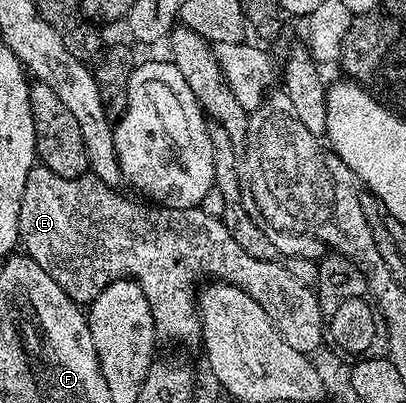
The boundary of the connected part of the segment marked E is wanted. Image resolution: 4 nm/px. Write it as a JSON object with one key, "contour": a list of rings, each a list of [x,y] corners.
{"contour":[[[37,165],[33,167],[30,177],[26,177],[26,189],[22,193],[22,209],[20,210],[20,241],[23,254],[29,255],[74,302],[91,305],[104,289],[119,279],[134,279],[139,283],[142,293],[146,293],[146,301],[150,301],[150,309],[154,317],[156,334],[164,339],[197,338],[198,331],[192,327],[168,327],[168,311],[176,319],[193,318],[194,291],[192,295],[192,278],[195,275],[209,275],[207,278],[222,283],[234,283],[238,289],[250,293],[262,309],[266,309],[266,317],[282,333],[292,348],[305,353],[313,353],[325,342],[324,318],[320,312],[320,300],[309,284],[295,279],[284,267],[283,262],[271,259],[250,257],[238,241],[226,229],[223,218],[207,215],[200,207],[174,209],[152,205],[149,211],[123,199],[117,190],[103,183],[97,175],[85,173],[76,179],[67,179],[54,173],[49,167]]]}

